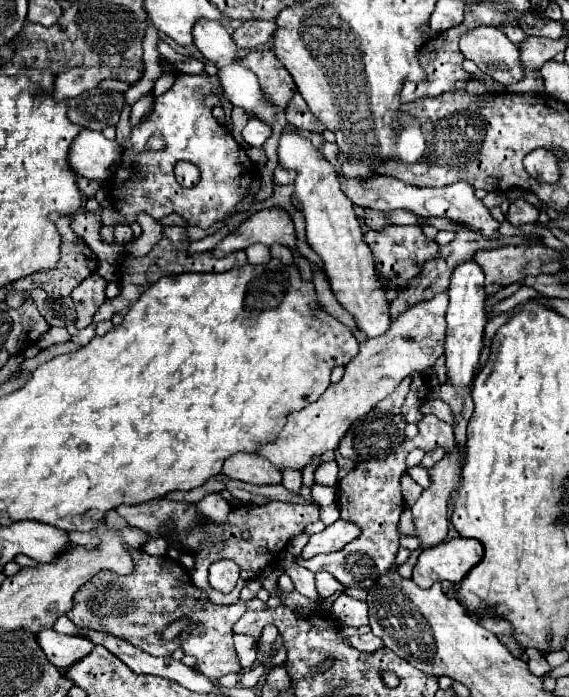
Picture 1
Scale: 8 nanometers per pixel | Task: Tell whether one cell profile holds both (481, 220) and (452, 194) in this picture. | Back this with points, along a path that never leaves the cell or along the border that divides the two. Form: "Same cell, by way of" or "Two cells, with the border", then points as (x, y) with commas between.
Same cell, by way of (471, 204)

